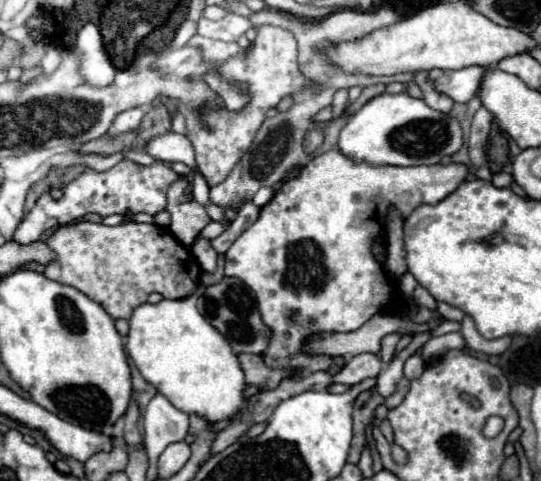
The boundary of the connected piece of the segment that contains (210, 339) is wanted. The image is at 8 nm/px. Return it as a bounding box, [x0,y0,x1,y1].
[126,296,246,422]

